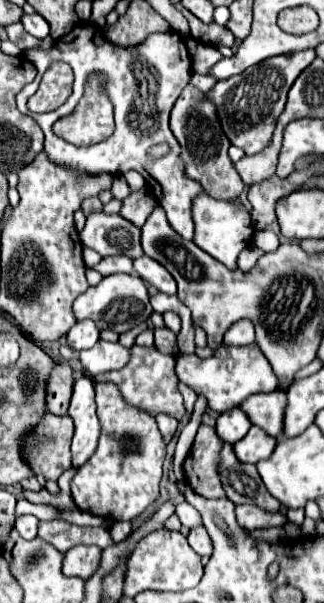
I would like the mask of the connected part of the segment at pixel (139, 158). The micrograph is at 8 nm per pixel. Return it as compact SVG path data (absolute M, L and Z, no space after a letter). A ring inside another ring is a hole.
M82 22L70 34L62 36L48 52L30 50L26 54L26 58L38 68L38 74L36 74L36 80L26 84L16 96L16 104L22 114L30 114L26 108L26 100L38 90L42 74L50 68L52 62L66 62L74 70L74 92L66 100L66 104L62 104L54 112L34 116L34 120L38 122L38 126L42 128L42 132L46 136L44 150L50 156L50 160L54 160L56 164L72 166L86 174L100 174L100 172L126 174L128 170L140 172L146 178L148 188L152 186L152 192L158 198L158 204L166 210L170 226L184 240L192 240L194 238L192 202L196 196L200 196L204 192L204 188L200 188L198 182L184 176L184 164L180 160L180 146L168 126L170 110L172 110L176 98L180 96L180 92L186 88L190 72L192 72L192 66L190 66L192 60L190 60L190 54L186 50L182 36L176 32L152 34L144 44L140 44L136 48L118 48L118 46L110 44L102 36L102 32L98 28L94 28L94 24ZM94 72L106 76L106 80L108 80L106 94L114 106L116 130L104 142L86 146L86 148L78 148L56 136L52 132L52 124L56 120L68 116L70 112L74 112L78 100L84 94L84 86L86 86L90 74L94 74ZM156 144L170 146L170 152L166 154L166 158L150 158L148 156L148 150Z

